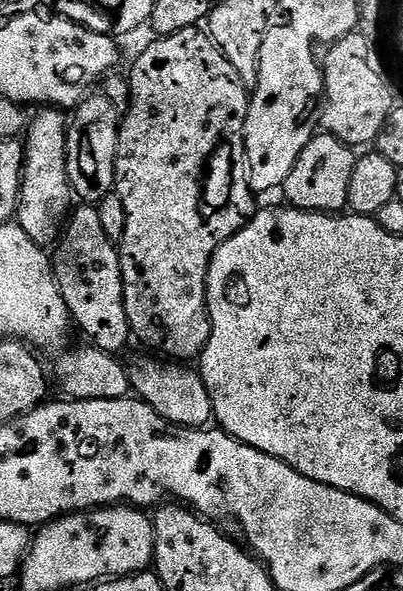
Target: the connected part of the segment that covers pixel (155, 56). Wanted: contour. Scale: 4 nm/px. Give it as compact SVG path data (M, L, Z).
M201 28L176 31L167 37L158 37L134 61L134 70L128 73L130 83L130 105L124 111L118 127L118 146L116 147L116 171L114 172L114 192L124 203L124 215L128 215L128 223L124 227L124 235L118 245L120 271L124 283L124 307L128 315L130 332L135 342L147 345L149 352L173 359L178 363L190 363L190 360L201 358L202 352L210 338L210 308L206 306L206 276L210 270L210 261L216 251L232 235L246 226L246 222L256 212L255 194L250 187L250 179L246 171L246 112L250 106L251 94L244 87L236 67L224 59L209 32Z

